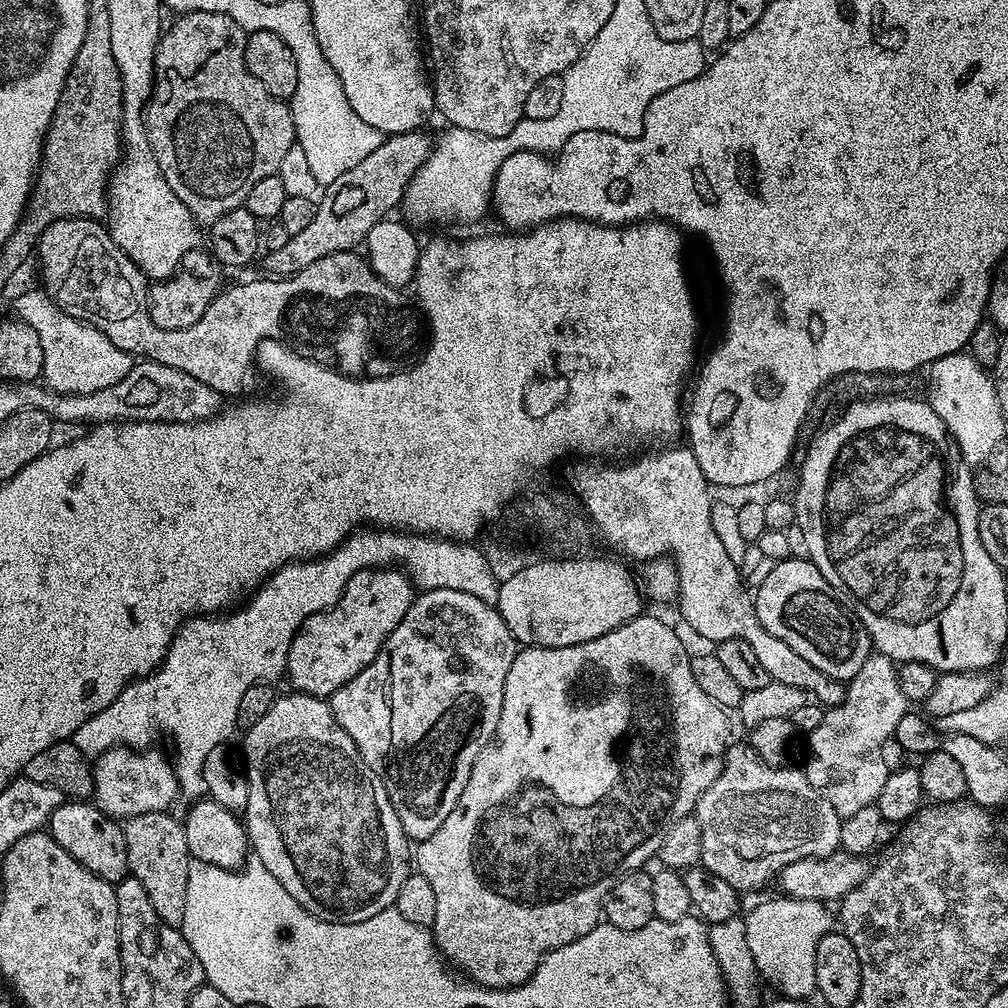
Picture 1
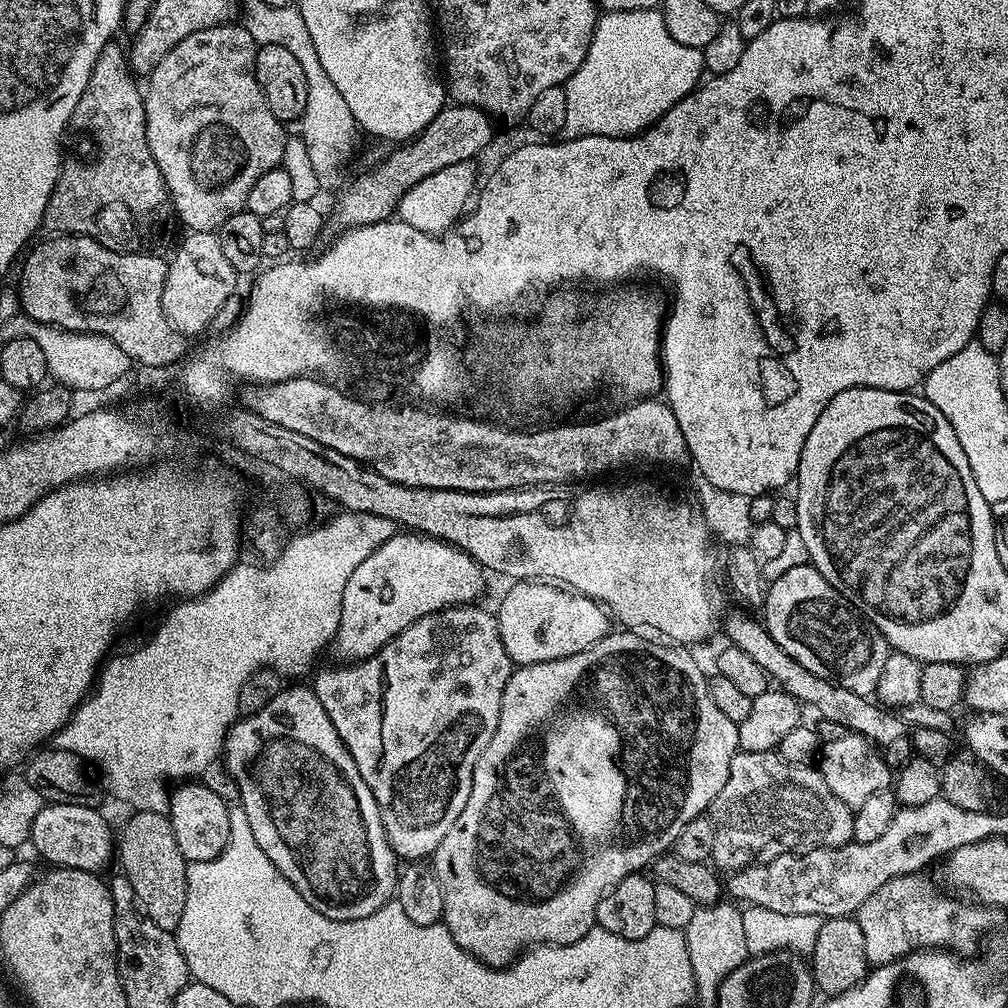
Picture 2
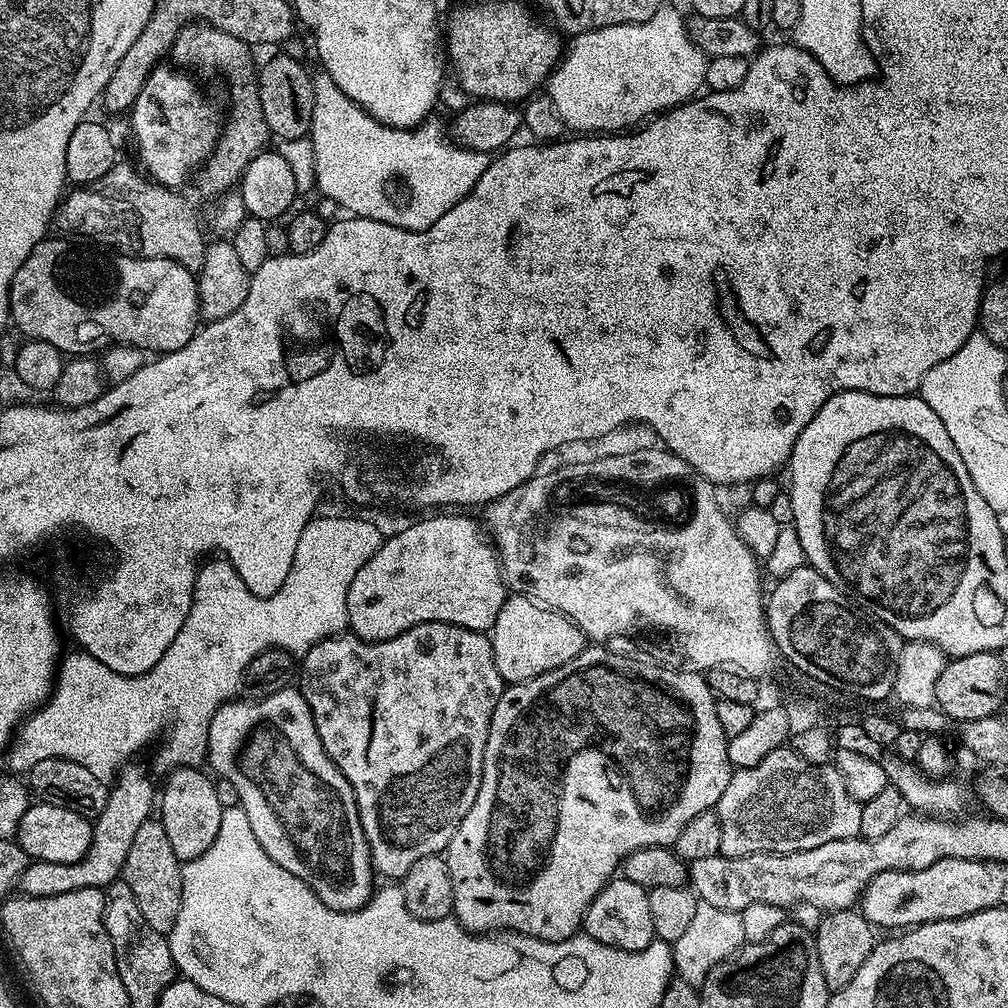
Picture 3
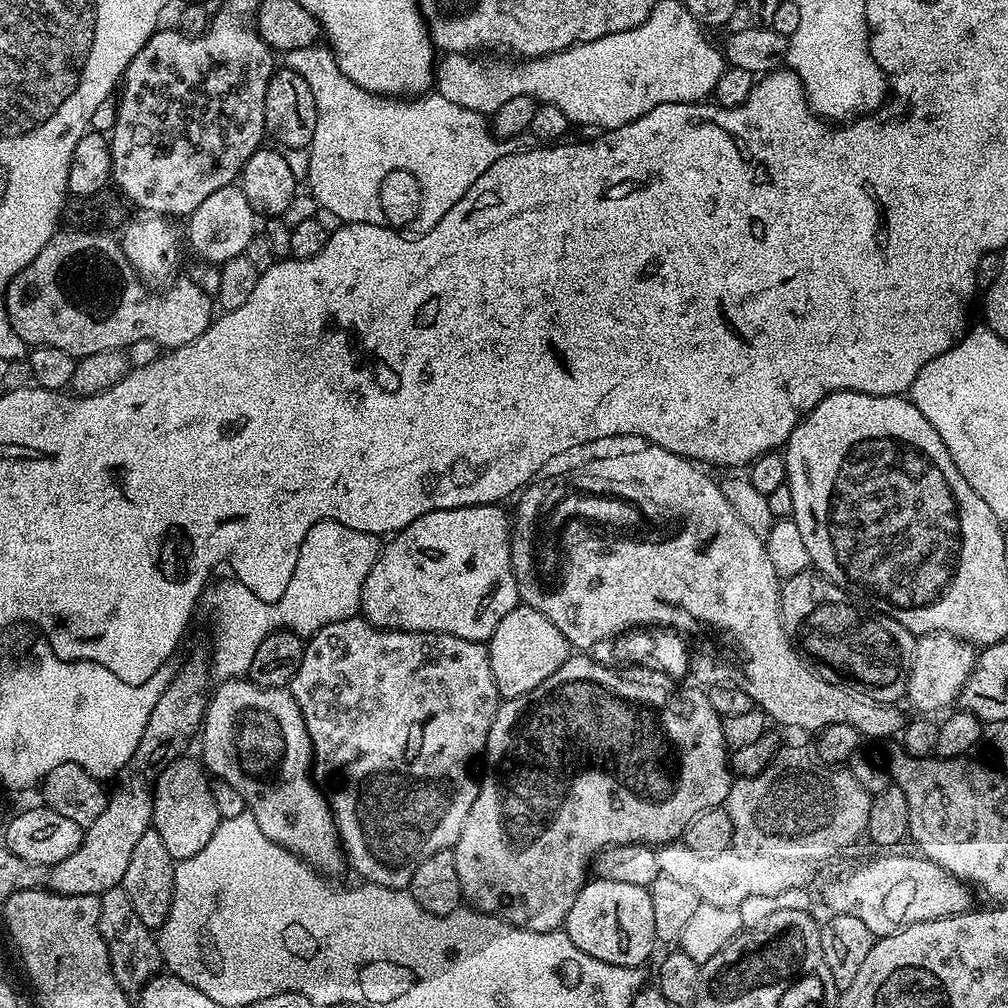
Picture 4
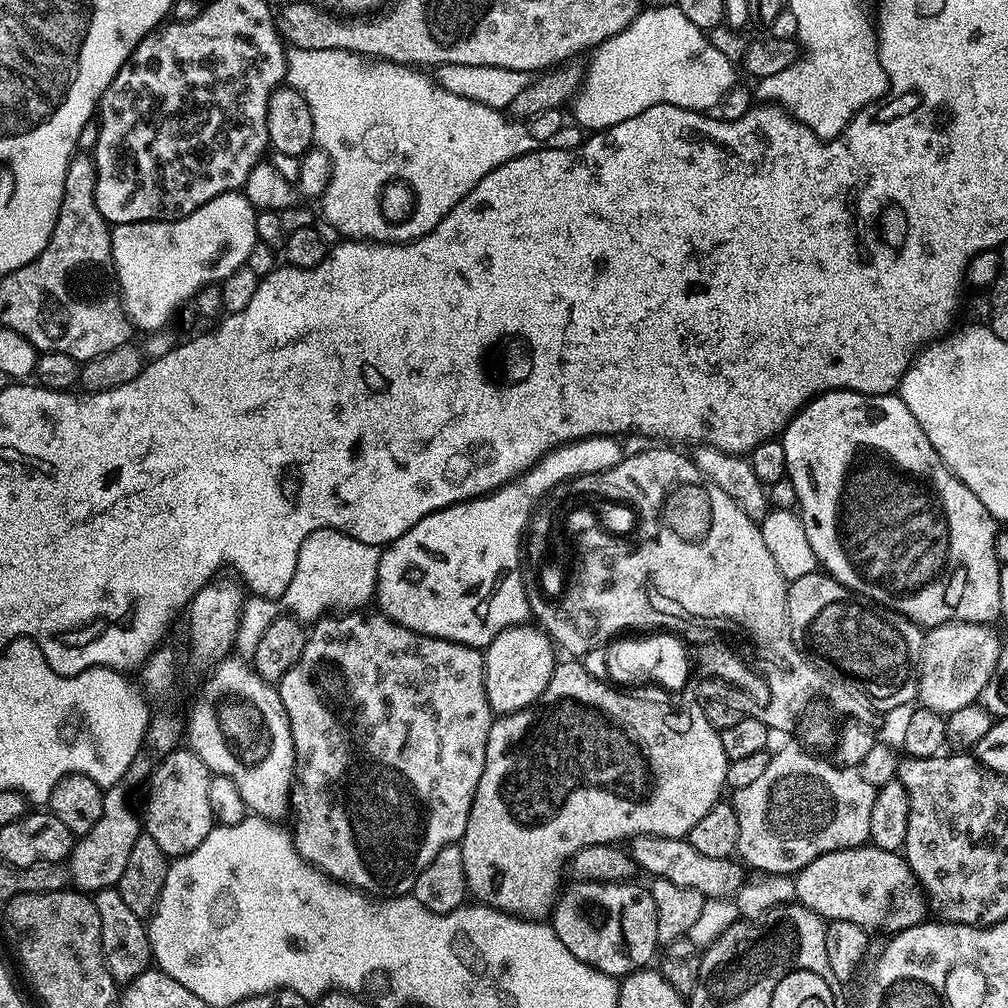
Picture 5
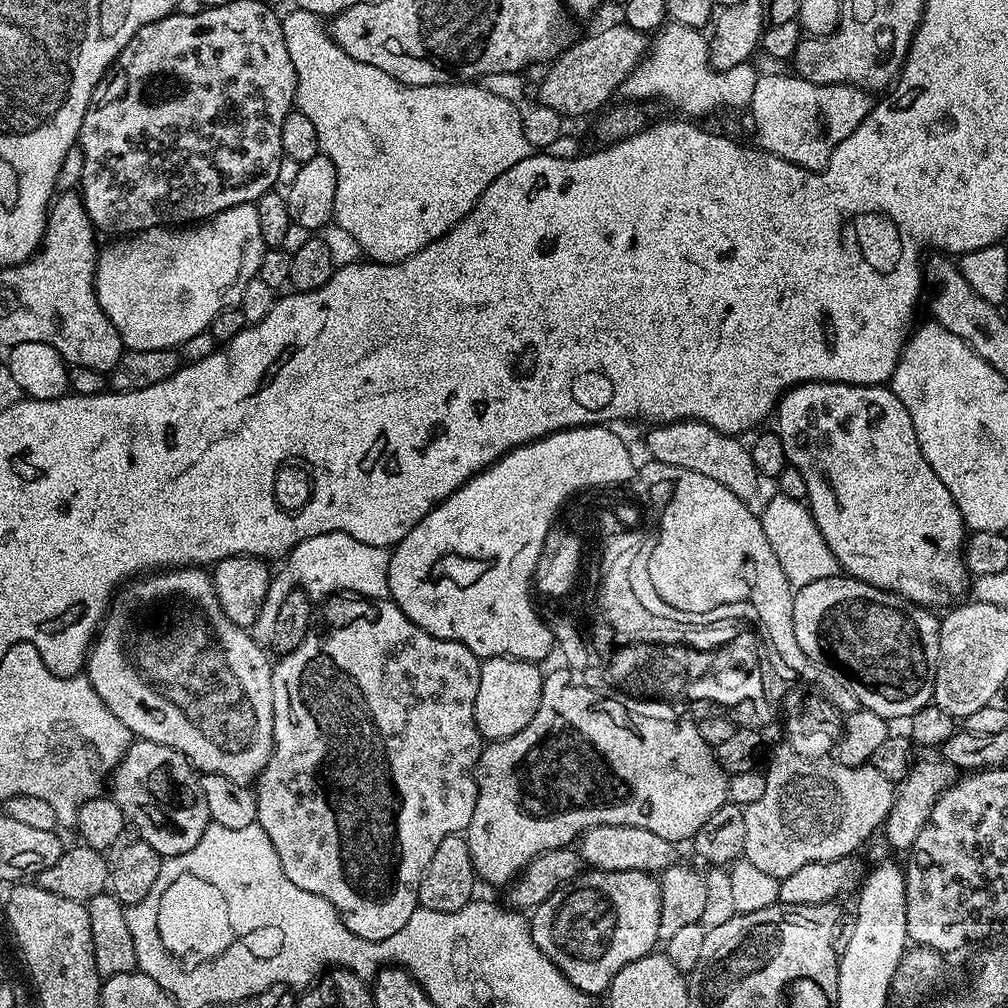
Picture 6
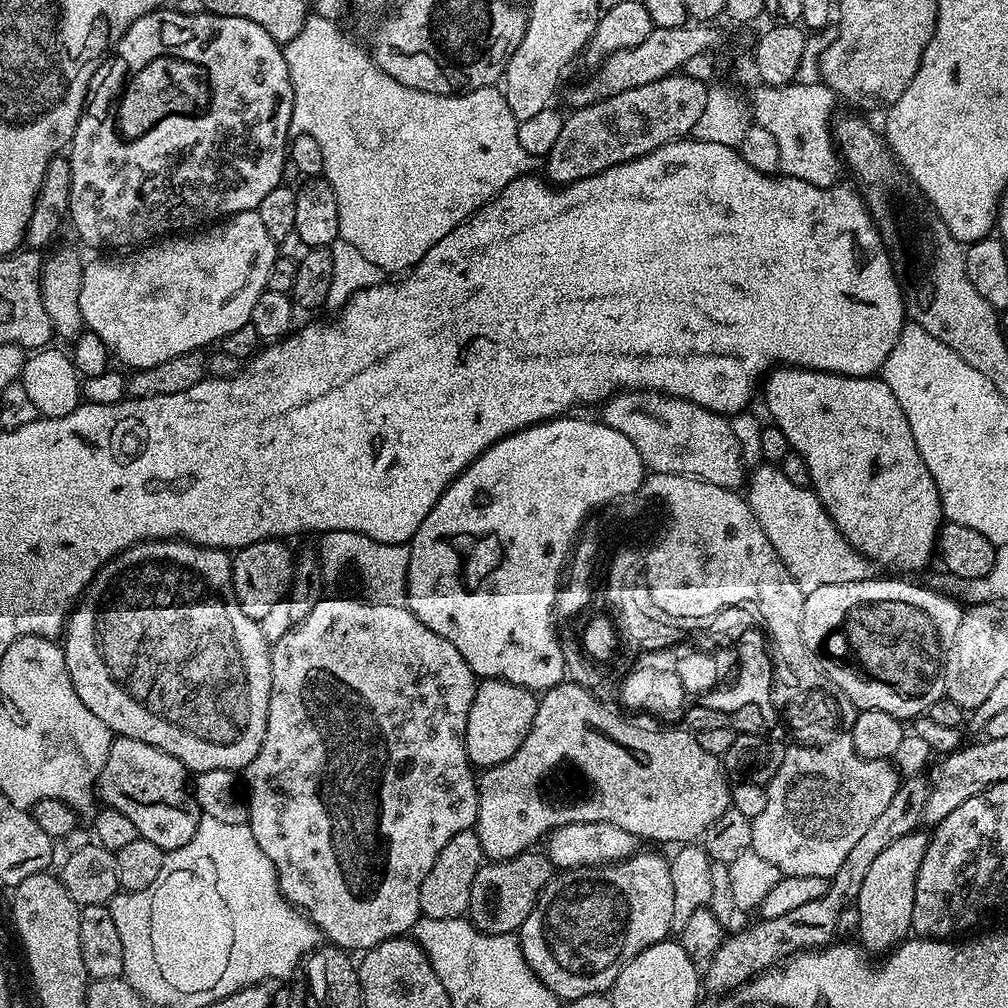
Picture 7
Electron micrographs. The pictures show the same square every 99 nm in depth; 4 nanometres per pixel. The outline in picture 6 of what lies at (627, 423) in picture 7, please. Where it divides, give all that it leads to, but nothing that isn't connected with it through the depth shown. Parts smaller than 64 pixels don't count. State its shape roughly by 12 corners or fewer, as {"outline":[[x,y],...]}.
{"outline":[[701,420],[660,422],[648,456],[751,501],[762,477],[743,439]]}

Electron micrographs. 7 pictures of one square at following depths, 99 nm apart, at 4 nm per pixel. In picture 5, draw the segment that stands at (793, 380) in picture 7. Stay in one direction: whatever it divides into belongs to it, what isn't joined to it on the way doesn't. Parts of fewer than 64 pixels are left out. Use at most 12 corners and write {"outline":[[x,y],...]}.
{"outline":[[899,395],[784,428],[819,567],[924,630],[1000,616],[997,521]]}

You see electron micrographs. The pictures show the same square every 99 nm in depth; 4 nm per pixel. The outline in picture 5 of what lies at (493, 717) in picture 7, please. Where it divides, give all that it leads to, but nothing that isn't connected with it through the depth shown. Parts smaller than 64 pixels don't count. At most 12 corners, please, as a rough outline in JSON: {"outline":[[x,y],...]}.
{"outline":[[539,627],[508,628],[484,652],[493,713],[546,690],[557,649]]}

